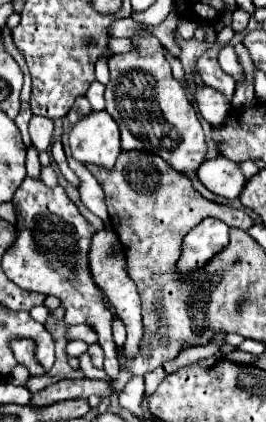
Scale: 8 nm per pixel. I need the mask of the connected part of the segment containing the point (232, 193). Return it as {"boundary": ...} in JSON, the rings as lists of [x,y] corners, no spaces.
{"boundary":[[[215,157],[211,161],[205,161],[197,169],[197,175],[211,193],[221,195],[225,199],[239,199],[239,193],[247,183],[247,177],[239,169],[239,163],[233,163],[225,157]]]}

